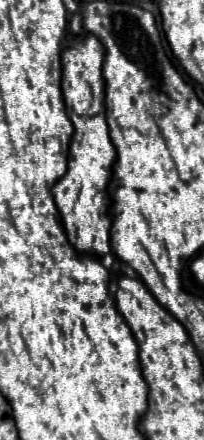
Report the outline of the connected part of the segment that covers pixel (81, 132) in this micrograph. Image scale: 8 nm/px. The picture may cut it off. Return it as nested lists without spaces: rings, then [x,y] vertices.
[[[92,34],[70,38],[68,48],[62,52],[62,96],[68,118],[74,124],[68,150],[68,170],[52,186],[56,208],[62,216],[62,224],[68,242],[78,254],[102,258],[110,252],[110,214],[108,214],[108,192],[106,186],[112,176],[112,164],[116,150],[110,142],[110,132],[104,114],[104,78],[102,78],[104,46]]]

